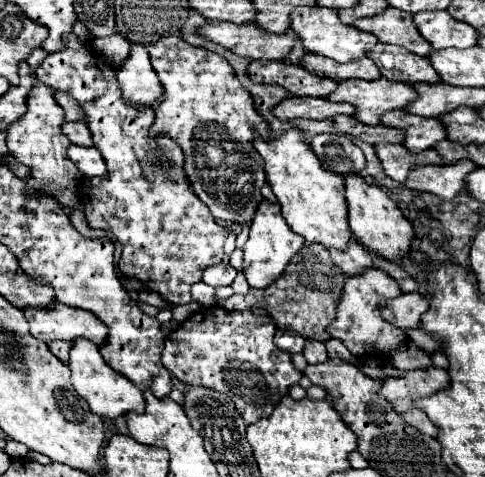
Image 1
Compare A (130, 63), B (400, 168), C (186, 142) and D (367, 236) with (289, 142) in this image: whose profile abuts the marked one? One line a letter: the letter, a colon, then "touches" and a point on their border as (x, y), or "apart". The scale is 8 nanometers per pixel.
A: apart
B: apart
C: touches (260, 155)
D: touches (346, 206)

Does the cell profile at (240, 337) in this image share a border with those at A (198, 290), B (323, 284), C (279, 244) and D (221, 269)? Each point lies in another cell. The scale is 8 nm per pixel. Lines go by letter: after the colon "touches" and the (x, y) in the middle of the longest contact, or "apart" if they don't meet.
A: touches (210, 305)
B: touches (231, 310)
C: apart
D: apart

